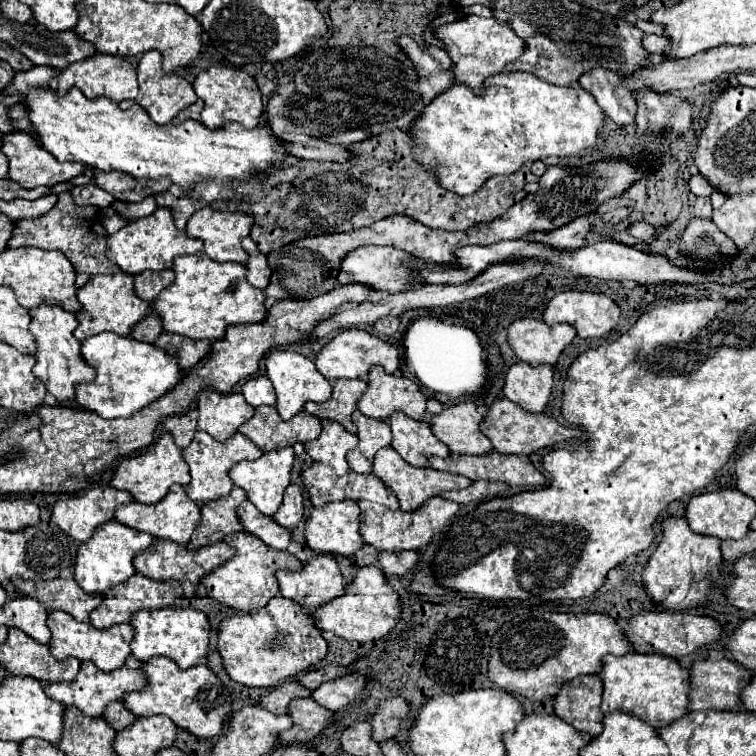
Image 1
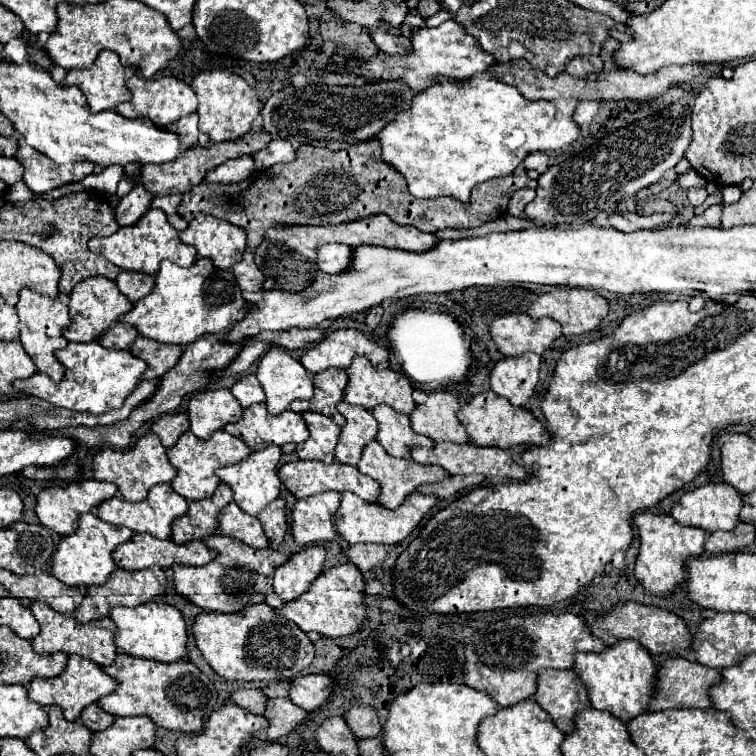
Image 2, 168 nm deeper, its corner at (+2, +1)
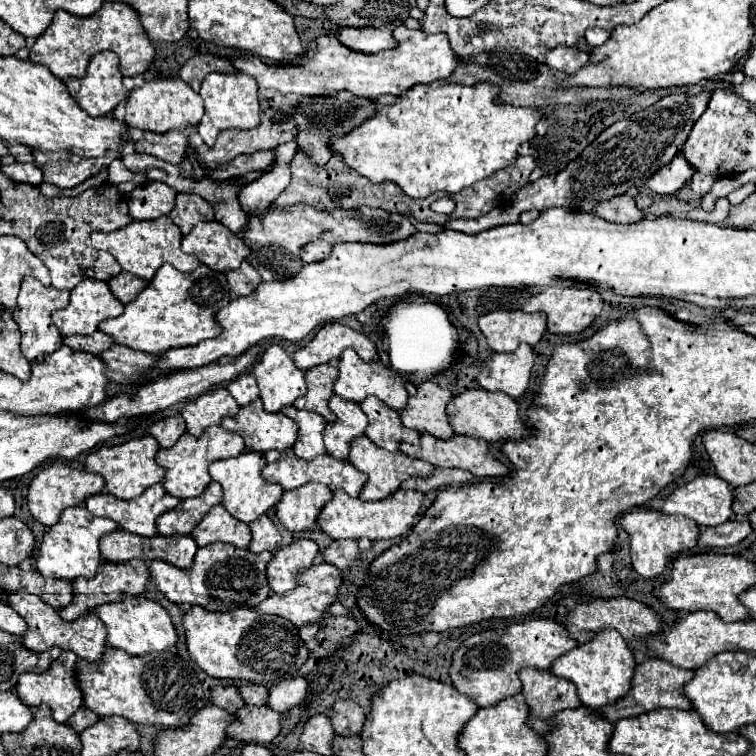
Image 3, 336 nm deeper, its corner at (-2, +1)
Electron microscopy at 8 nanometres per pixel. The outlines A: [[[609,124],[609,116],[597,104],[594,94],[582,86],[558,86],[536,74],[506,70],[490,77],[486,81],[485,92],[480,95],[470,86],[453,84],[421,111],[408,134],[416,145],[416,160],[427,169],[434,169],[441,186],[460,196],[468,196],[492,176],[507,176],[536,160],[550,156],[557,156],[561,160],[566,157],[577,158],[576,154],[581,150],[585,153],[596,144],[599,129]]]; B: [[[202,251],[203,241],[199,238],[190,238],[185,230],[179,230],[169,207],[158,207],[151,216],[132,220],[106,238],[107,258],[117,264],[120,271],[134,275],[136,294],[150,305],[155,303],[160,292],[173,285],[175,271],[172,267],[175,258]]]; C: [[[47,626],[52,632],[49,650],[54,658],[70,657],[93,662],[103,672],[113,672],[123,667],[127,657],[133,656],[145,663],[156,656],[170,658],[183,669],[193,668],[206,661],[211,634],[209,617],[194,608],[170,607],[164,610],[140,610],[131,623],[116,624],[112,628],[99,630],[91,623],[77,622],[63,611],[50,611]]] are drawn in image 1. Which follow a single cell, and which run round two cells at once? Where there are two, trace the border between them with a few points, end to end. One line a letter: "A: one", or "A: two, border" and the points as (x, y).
A: one
B: two, border (171, 269), (145, 269), (134, 275)
C: two, border (131, 623), (133, 636), (129, 646), (132, 652)

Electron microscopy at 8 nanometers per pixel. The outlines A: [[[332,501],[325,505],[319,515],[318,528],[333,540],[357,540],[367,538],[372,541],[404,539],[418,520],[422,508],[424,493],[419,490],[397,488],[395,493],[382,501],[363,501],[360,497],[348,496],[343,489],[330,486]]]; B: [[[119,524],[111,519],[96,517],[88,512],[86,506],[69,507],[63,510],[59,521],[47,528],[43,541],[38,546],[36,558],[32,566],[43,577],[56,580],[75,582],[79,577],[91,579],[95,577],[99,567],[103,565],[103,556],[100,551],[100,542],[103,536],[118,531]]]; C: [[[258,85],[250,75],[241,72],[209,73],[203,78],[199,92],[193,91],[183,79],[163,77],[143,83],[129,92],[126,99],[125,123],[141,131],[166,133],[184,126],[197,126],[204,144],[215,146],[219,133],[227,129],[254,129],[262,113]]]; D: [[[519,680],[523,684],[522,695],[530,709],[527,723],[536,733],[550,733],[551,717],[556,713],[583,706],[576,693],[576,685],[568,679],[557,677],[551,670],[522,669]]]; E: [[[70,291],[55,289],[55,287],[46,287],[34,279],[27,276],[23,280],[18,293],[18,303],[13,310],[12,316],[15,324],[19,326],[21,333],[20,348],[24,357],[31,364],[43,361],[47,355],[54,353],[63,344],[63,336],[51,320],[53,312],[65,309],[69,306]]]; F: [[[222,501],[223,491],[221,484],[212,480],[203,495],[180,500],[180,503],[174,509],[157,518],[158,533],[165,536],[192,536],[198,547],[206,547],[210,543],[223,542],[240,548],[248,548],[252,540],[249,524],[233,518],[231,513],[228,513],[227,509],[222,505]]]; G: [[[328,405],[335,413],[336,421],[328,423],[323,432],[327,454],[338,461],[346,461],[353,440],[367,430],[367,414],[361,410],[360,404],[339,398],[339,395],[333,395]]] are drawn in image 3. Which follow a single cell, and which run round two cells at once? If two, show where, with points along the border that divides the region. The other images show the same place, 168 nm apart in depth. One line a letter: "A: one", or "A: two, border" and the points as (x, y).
A: one
B: one
C: two, border (198, 92), (203, 102), (203, 113), (197, 125)
D: one
E: one
F: two, border (221, 504), (217, 504), (194, 527), (192, 535)
G: one

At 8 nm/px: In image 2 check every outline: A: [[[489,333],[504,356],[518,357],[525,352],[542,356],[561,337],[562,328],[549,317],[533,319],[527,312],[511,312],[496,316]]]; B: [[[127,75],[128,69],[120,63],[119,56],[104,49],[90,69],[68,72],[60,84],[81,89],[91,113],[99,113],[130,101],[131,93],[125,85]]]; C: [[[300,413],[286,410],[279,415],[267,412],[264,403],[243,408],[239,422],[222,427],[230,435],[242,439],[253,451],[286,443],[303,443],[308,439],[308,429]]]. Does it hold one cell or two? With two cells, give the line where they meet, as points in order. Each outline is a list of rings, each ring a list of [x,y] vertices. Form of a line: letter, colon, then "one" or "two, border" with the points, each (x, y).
A: one
B: one
C: one

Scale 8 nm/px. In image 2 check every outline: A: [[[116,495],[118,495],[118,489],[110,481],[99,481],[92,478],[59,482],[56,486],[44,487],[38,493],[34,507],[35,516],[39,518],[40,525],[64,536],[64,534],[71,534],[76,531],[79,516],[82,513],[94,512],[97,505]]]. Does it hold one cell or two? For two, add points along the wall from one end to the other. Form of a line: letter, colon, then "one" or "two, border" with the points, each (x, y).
A: one

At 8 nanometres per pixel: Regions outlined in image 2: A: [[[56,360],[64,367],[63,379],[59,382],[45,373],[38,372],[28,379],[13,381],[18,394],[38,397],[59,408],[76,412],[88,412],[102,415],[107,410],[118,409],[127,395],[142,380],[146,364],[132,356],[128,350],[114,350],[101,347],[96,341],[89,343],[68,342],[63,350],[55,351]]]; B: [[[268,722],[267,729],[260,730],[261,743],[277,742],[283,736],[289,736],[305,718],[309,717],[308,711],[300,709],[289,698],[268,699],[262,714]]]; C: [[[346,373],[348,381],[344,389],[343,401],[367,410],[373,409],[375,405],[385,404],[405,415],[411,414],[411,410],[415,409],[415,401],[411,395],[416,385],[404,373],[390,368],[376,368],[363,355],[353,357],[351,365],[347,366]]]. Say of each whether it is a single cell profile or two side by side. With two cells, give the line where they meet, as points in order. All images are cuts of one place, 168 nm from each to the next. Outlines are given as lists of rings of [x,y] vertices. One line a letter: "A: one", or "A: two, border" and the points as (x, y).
A: one
B: one
C: one

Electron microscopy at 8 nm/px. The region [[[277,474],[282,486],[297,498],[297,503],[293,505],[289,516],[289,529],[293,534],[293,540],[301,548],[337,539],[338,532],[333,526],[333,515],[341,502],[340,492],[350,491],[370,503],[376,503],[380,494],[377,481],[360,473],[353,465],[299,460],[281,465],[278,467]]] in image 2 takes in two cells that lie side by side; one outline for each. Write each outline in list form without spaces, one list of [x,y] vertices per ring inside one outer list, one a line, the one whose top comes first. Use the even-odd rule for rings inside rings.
[[[299,460],[281,465],[277,470],[278,477],[282,486],[299,499],[309,497],[311,494],[322,493],[325,491],[350,491],[355,493],[363,501],[376,503],[379,498],[380,488],[372,477],[368,477],[357,470],[356,466],[342,463],[323,463],[319,460]]]
[[[325,491],[297,499],[289,516],[289,529],[295,543],[306,548],[337,539],[333,515],[340,502],[338,491]]]

